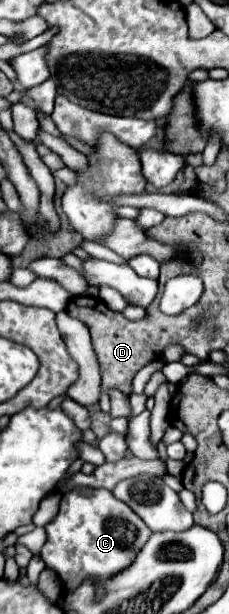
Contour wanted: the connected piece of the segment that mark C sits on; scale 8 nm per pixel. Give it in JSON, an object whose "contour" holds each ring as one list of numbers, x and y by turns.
{"contour":[[76,486,64,492,60,512,46,524,46,534,48,540,42,546,40,558,48,568,58,572,64,590,72,590,88,576,100,576,100,580,104,580,120,572,120,568,126,568,152,532,132,508,118,500,110,490]]}

